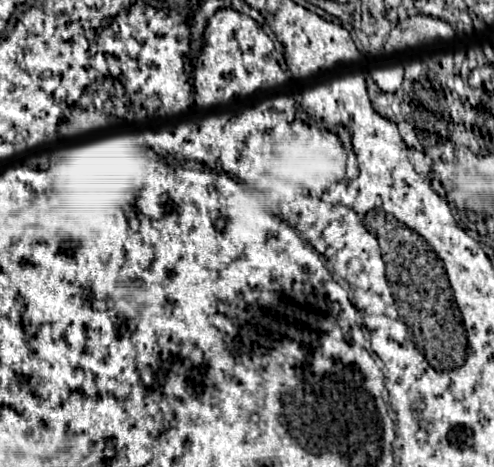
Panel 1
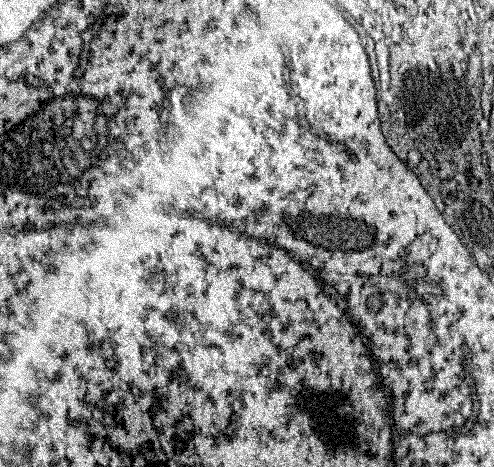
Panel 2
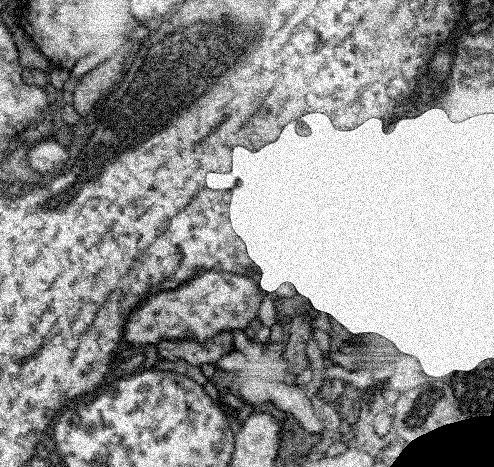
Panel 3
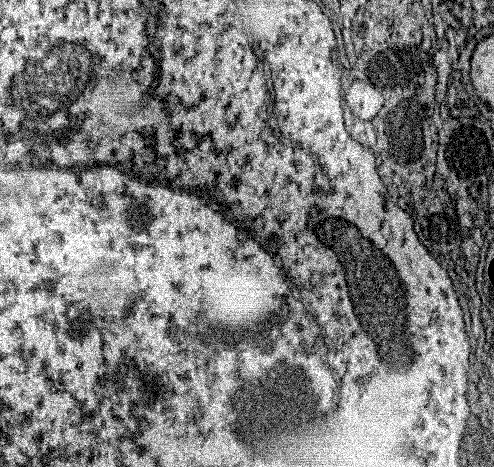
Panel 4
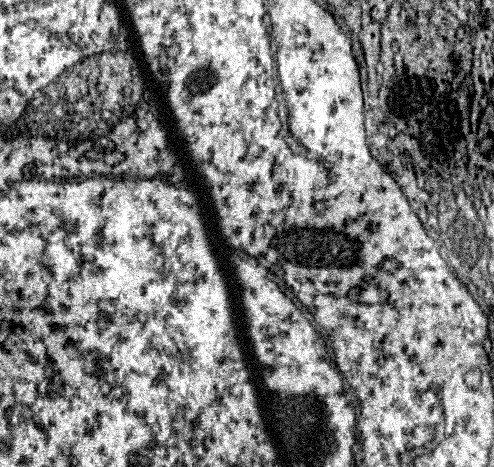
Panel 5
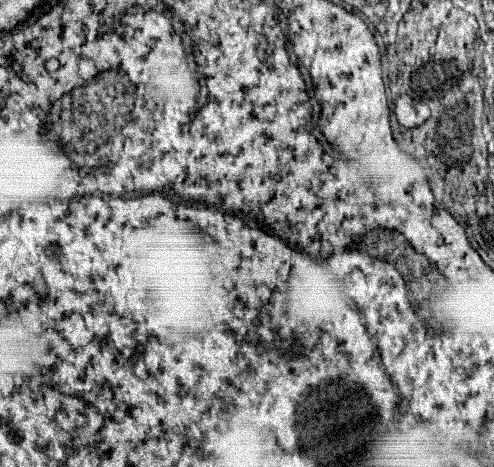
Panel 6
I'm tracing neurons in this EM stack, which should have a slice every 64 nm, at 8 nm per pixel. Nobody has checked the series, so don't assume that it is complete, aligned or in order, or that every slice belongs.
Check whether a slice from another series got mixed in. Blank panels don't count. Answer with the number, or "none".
3

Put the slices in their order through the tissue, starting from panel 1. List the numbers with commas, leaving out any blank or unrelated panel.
1, 4, 6, 5, 2

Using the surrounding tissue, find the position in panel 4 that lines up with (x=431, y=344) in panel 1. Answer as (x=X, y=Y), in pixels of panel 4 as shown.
(x=385, y=359)

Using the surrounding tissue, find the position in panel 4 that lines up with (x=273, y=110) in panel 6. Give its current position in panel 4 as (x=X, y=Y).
(x=225, y=92)

